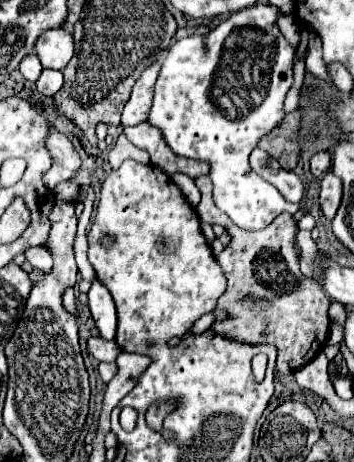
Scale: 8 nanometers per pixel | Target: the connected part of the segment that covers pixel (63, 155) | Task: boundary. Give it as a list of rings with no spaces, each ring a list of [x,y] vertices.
[[[53,131],[51,137],[47,137],[47,149],[53,157],[53,165],[45,181],[49,189],[55,189],[55,185],[69,181],[75,175],[75,171],[81,167],[81,159],[73,143],[59,131]]]

